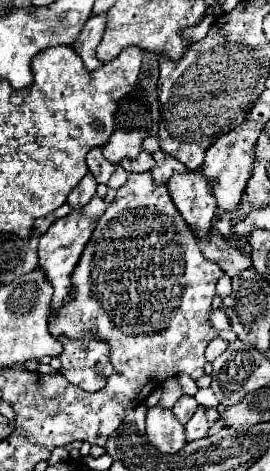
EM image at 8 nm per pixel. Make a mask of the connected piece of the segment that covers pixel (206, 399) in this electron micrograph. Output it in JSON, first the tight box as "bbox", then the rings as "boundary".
{"bbox":[195,388,219,408],"boundary":[[[203,388],[199,390],[195,398],[197,399],[199,405],[203,405],[206,407],[215,408],[219,404],[211,388]]]}

